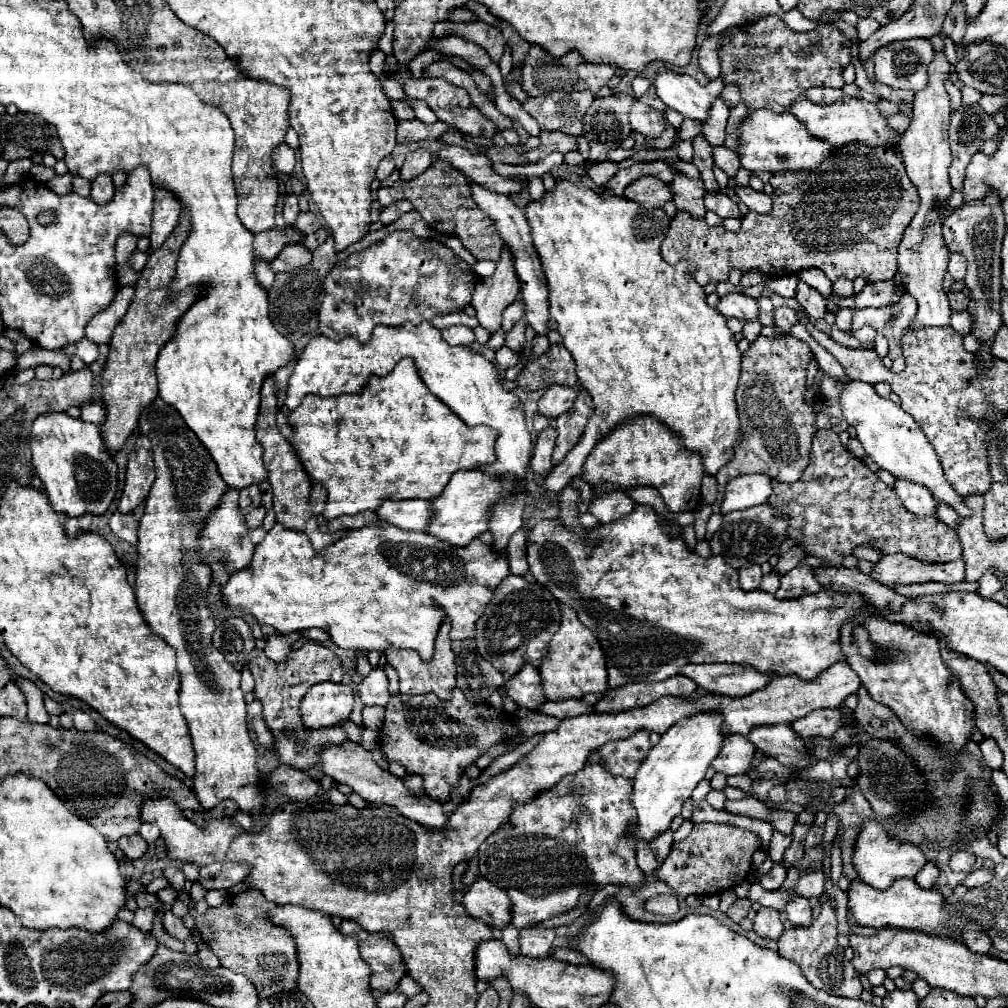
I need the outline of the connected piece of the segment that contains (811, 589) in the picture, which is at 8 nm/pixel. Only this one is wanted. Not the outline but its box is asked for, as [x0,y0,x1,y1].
[775,566,821,600]

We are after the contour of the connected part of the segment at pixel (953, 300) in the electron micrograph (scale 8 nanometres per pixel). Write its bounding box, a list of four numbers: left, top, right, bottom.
[949,292,969,312]

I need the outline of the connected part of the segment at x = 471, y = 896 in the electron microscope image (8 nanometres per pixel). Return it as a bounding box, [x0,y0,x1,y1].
[463,876,511,926]

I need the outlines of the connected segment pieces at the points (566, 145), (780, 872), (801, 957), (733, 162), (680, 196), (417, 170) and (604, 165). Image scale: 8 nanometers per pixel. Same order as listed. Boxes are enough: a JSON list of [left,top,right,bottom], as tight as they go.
[[529,132,577,162],[761,864,787,890],[777,898,863,998],[713,146,739,176],[671,176,705,218],[399,150,433,180],[587,160,619,186]]

